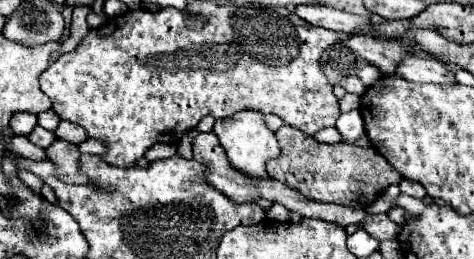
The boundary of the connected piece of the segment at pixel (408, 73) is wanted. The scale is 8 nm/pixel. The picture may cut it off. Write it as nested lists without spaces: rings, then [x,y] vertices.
[[[409,55],[409,59],[399,65],[397,75],[413,83],[439,83],[439,85],[457,83],[455,75],[449,71],[445,63],[437,59],[421,59],[417,55]]]

